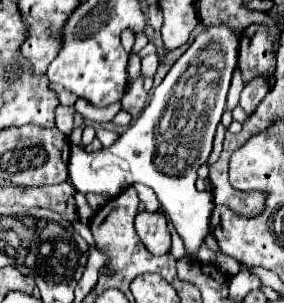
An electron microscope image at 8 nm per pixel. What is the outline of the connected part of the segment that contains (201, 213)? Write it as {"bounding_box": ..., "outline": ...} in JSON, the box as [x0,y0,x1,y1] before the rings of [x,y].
{"bounding_box":[69,24,239,258],"outline":[[[223,24],[207,26],[203,28],[193,44],[185,50],[185,54],[173,64],[173,68],[167,72],[163,82],[155,88],[151,102],[139,116],[139,120],[127,128],[127,132],[111,146],[97,152],[85,152],[83,146],[71,146],[71,158],[69,158],[69,178],[77,192],[89,194],[107,194],[109,198],[115,198],[125,186],[131,186],[135,182],[141,182],[155,190],[159,202],[165,206],[165,210],[171,216],[171,222],[177,230],[177,234],[183,238],[189,256],[195,258],[195,250],[209,234],[209,216],[215,208],[213,196],[209,192],[199,192],[195,188],[197,170],[201,164],[209,160],[209,154],[213,150],[213,136],[217,130],[217,124],[221,122],[227,90],[231,84],[233,70],[237,68],[237,56],[239,56],[239,34]]]}

